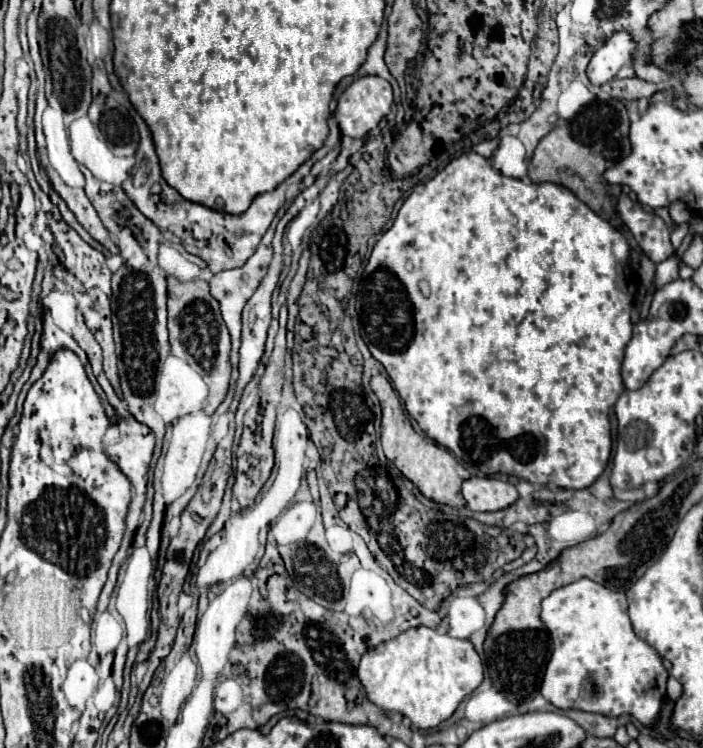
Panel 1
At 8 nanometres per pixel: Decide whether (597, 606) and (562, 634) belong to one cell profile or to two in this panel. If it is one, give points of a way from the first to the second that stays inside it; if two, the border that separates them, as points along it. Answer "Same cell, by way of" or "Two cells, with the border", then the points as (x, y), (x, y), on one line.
Same cell, by way of (579, 626), (561, 633)

